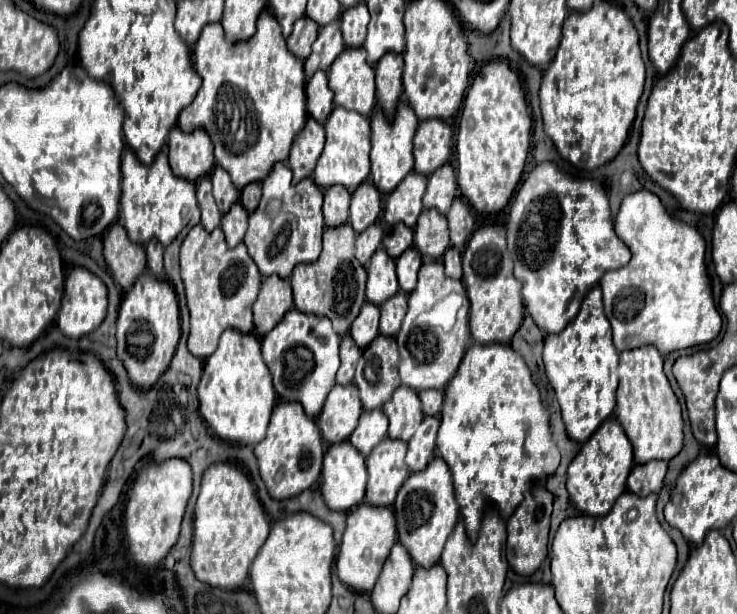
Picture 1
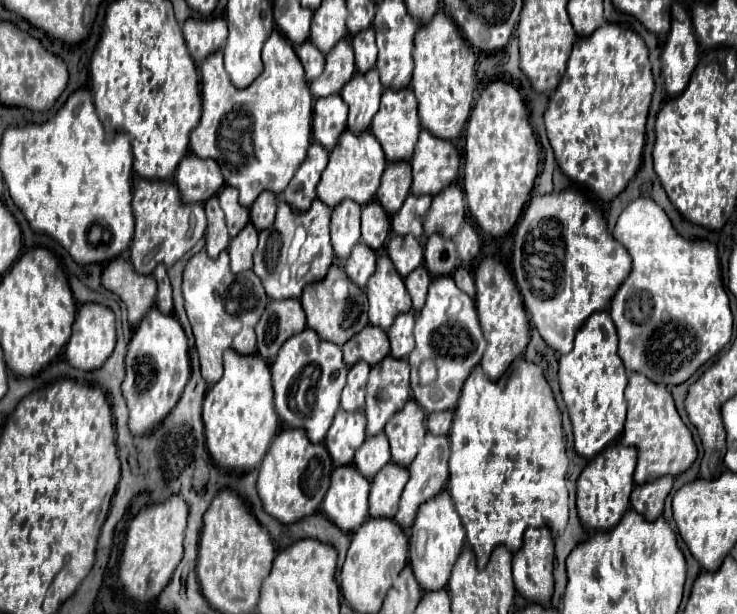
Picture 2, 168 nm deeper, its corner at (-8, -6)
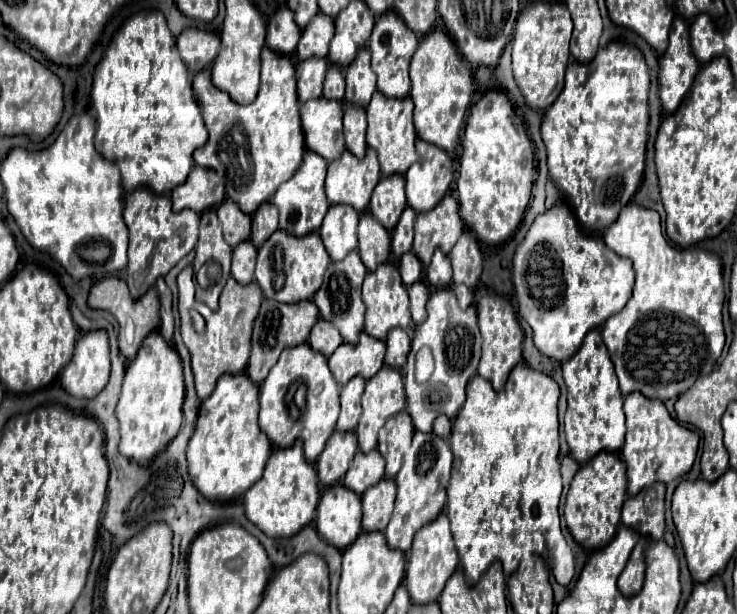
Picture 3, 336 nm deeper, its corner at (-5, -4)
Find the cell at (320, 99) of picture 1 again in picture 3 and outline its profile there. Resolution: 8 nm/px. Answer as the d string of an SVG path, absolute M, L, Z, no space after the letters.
M326 97L310 99L300 107L306 147L326 161L338 159L346 149L342 135L342 115L344 105Z

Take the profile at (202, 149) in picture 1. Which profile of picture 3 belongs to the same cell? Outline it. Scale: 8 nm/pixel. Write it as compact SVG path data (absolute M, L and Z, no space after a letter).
M194 165L184 185L178 185L172 191L174 211L192 209L196 213L202 213L206 209L214 209L222 201L224 201L224 181L220 181L214 169L198 165Z

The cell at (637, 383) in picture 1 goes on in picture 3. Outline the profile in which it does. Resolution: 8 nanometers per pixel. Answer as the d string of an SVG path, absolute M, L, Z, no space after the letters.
M632 391L626 395L624 413L626 413L626 441L624 447L620 449L620 455L628 467L628 495L638 493L638 489L654 481L670 483L692 469L700 437L692 429L686 429L678 421L674 421L664 403L644 397L638 391Z

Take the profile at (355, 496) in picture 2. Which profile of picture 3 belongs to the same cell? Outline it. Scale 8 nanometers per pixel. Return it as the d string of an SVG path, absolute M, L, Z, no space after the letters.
M342 483L326 487L318 509L316 529L322 539L346 549L362 531L362 505L358 493L350 493Z

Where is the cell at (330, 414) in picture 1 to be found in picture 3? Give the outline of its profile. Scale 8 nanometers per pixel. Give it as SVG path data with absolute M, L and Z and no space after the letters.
M336 429L328 439L324 451L316 459L316 471L320 483L326 487L338 483L344 477L346 469L350 467L350 461L354 459L356 451L358 451L358 439L354 431L342 433Z

